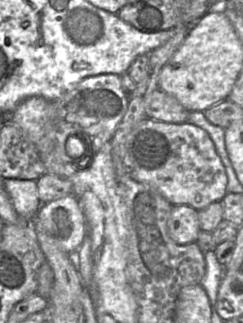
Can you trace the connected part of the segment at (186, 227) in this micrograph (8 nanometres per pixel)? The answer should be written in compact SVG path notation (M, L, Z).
M188 205L172 207L168 234L174 242L180 245L196 242L200 232L199 211Z

